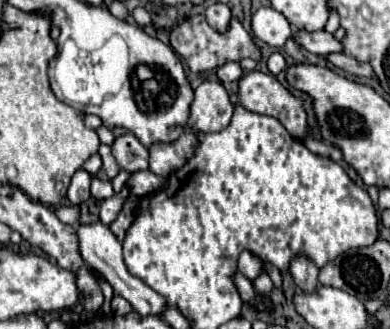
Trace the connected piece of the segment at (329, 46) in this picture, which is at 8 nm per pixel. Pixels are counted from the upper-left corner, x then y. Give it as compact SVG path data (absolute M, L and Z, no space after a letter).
M297 31L293 33L293 39L307 49L309 53L315 55L329 55L329 53L341 53L343 45L341 41L337 41L331 33L327 31L315 31L315 33L307 33L307 31Z

